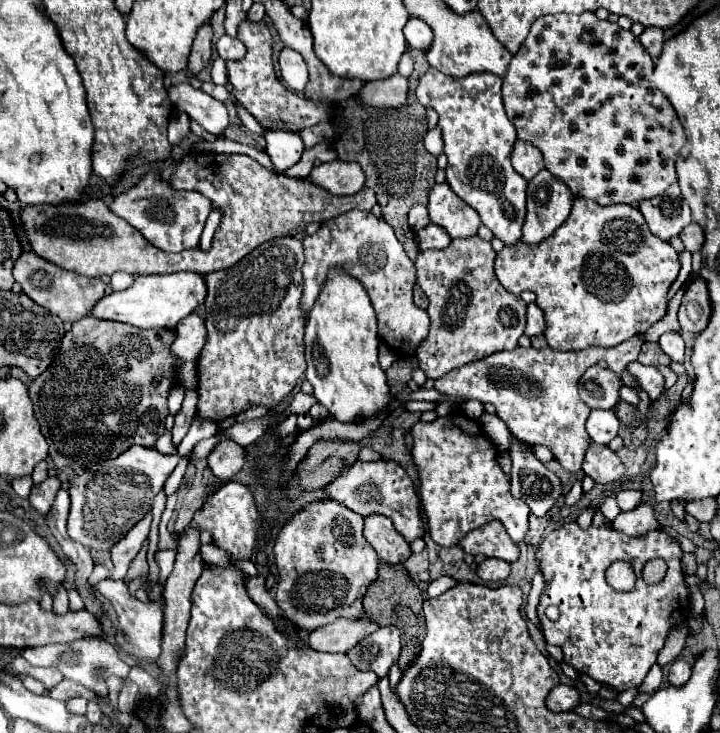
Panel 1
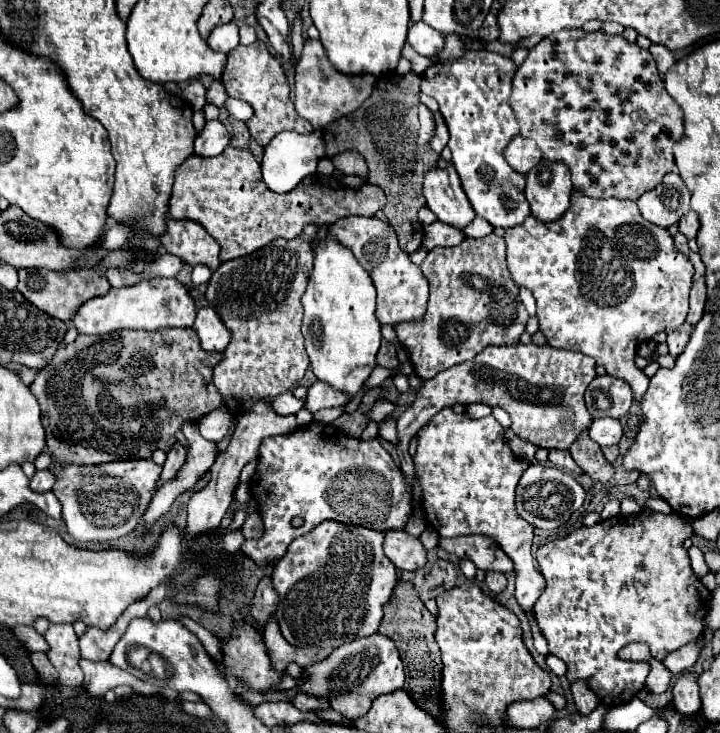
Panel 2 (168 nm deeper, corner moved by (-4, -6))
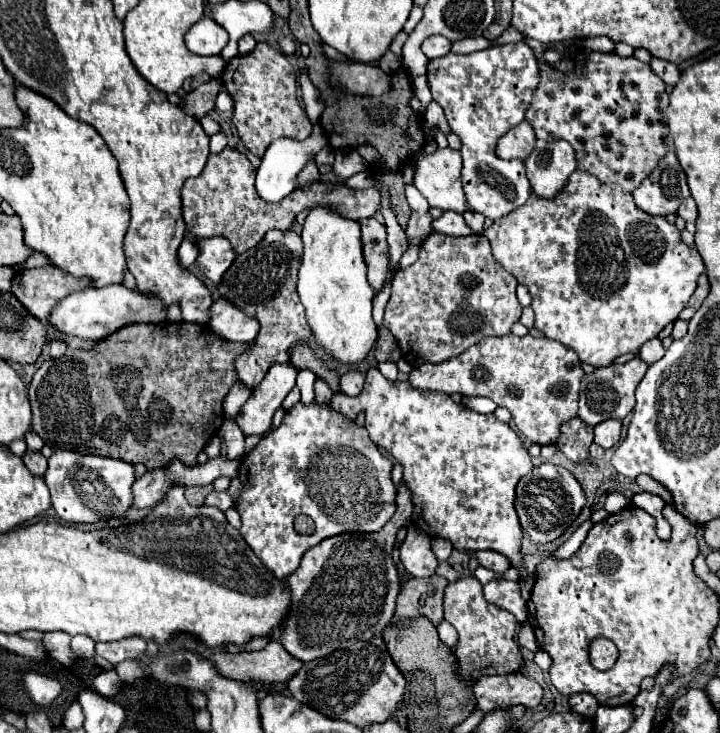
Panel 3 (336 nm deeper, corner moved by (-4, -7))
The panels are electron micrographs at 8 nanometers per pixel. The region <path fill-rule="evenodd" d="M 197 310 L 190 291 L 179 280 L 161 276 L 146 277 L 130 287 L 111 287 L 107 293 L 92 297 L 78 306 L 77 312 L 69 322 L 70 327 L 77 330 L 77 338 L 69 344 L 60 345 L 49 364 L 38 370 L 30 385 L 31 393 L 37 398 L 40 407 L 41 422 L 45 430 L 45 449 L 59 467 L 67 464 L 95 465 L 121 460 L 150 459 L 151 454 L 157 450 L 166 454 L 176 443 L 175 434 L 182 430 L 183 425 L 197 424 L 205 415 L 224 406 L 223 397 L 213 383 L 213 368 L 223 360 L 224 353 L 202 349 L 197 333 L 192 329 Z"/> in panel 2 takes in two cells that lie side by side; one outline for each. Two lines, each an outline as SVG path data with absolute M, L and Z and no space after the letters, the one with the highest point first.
M146 277L130 287L111 287L107 293L92 297L78 306L70 320L77 334L100 336L121 329L157 331L163 327L192 327L198 308L190 291L176 278Z
M163 327L157 331L121 329L100 336L78 334L75 341L56 349L49 364L38 370L30 385L40 407L45 449L59 467L150 459L157 450L166 454L176 443L175 434L183 425L197 424L205 415L224 406L213 383L213 368L223 358L221 351L204 351L192 327Z

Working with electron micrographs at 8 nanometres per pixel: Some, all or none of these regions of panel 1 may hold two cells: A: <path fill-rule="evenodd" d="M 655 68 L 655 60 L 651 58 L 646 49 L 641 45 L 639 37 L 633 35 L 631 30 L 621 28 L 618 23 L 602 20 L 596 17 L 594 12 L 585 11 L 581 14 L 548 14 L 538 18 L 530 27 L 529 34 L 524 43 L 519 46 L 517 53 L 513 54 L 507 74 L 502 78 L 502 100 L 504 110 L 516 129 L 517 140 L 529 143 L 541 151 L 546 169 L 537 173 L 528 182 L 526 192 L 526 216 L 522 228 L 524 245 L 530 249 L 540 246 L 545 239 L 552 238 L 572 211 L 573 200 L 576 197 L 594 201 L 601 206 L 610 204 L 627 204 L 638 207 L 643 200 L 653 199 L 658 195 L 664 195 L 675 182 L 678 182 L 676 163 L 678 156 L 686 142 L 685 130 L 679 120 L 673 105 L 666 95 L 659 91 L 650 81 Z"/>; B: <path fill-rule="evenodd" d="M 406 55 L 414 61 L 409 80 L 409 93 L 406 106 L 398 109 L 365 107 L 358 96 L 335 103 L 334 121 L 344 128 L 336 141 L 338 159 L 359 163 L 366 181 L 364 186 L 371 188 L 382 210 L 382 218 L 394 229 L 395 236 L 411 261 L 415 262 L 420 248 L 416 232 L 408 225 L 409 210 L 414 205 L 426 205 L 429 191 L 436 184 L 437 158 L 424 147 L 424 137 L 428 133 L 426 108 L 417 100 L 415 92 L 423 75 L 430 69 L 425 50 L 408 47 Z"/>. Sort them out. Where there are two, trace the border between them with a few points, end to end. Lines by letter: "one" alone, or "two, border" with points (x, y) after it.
A: two, border (546, 167), (568, 188), (574, 197)
B: one

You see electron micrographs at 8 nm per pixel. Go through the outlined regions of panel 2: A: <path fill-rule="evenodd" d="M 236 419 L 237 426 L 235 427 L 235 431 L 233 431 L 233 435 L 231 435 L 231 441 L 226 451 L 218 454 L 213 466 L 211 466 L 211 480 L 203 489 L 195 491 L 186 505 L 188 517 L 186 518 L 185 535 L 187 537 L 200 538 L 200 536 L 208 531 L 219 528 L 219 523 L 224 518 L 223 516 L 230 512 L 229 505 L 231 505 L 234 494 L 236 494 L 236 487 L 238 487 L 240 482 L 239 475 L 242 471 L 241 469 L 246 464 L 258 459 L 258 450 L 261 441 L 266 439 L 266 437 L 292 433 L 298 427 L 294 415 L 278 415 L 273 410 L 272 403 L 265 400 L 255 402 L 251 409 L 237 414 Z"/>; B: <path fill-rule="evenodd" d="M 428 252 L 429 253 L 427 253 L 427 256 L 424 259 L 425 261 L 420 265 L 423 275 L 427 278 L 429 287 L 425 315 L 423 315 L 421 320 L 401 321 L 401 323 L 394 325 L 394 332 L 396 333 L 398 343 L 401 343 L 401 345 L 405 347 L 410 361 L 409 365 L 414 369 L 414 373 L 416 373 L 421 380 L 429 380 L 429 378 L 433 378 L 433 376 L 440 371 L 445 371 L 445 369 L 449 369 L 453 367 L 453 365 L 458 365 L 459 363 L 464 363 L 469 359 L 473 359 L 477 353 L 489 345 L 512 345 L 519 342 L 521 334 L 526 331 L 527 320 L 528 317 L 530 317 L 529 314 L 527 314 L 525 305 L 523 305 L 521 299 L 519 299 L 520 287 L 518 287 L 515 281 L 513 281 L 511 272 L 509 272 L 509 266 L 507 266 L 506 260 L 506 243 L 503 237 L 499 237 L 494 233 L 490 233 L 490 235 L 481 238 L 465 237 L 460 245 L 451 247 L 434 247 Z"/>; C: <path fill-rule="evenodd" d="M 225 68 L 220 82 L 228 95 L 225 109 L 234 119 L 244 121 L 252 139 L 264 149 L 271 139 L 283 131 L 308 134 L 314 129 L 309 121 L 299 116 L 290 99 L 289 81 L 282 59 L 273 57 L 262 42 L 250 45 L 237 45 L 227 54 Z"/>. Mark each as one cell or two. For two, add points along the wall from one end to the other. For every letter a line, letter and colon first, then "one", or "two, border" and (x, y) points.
A: one
B: one
C: two, border (228, 97), (231, 96), (243, 100), (249, 106), (251, 114), (246, 122)

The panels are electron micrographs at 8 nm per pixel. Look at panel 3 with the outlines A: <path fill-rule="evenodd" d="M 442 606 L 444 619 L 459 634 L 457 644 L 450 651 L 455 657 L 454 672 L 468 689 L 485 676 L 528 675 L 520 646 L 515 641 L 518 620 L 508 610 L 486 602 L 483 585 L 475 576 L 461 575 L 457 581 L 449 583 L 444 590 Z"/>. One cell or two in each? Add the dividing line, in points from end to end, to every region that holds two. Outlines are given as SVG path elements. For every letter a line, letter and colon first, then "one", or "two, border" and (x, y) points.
A: one

